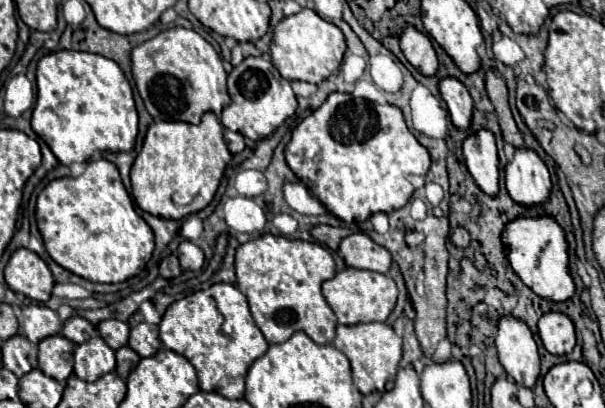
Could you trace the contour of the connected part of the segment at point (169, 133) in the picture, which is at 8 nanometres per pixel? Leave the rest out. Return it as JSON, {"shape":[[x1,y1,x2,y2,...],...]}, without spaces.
{"shape":[[206,111,198,125,184,121,156,121,148,127,142,149,132,165,132,197,142,211,148,211,162,219,182,219,186,215,198,213,212,201,230,159,232,153,228,151,224,141,224,127,212,111]]}

